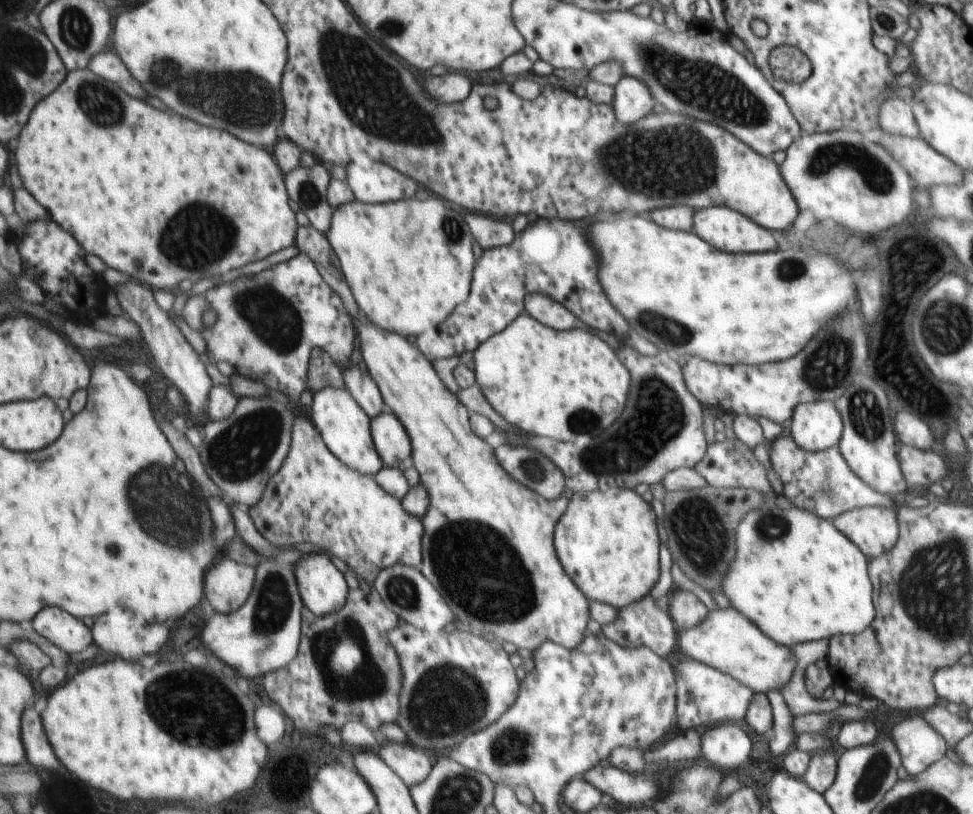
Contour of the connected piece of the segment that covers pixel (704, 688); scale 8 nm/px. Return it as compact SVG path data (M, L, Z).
M684 657L676 666L675 679L676 714L682 732L689 728L702 731L707 726L716 726L722 722L743 724L748 705L756 694L730 675L690 657Z

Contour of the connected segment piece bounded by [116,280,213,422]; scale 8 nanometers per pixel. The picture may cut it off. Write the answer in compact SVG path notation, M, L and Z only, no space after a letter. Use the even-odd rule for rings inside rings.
M130 280L128 286L116 286L120 304L126 310L126 316L132 318L140 326L142 336L144 336L156 364L160 366L164 376L172 382L171 385L176 386L180 394L184 396L188 412L194 417L194 421L204 422L209 392L213 384L210 376L206 373L205 364L199 360L199 350L193 348L184 338L178 327L171 321L169 314L158 308L158 304L152 300L152 292L148 290L150 287L144 288L140 284L140 282Z

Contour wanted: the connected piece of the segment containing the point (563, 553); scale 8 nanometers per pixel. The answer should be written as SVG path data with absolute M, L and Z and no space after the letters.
M610 487L589 493L574 493L554 529L553 543L558 560L566 574L590 601L598 601L615 609L633 605L654 588L660 576L660 539L656 529L655 508L642 499L634 488Z

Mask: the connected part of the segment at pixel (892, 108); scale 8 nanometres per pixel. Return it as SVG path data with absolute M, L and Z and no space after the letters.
M890 99L881 106L879 114L880 130L895 135L912 138L920 136L912 103L902 99Z

